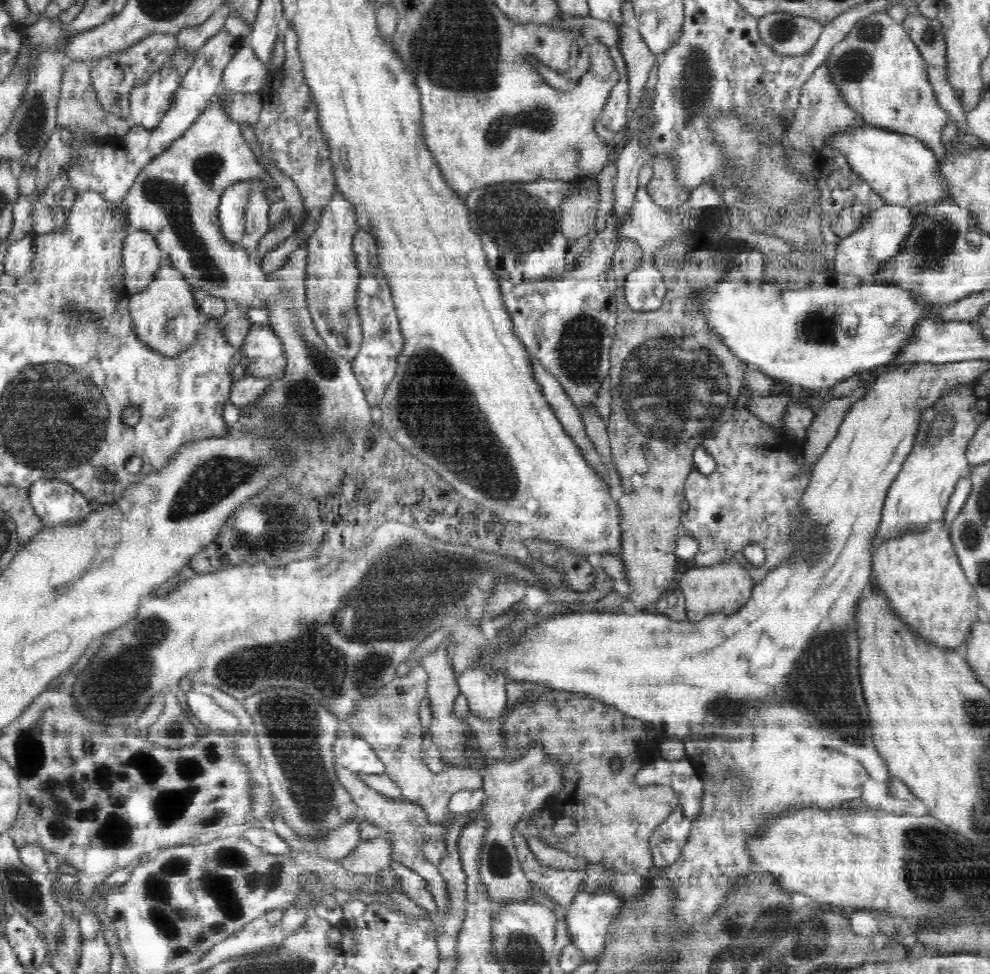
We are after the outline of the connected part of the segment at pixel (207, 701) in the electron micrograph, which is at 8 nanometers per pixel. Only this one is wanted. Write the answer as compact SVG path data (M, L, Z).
M196 687L187 694L188 713L194 715L201 724L208 726L215 733L236 735L238 732L238 718L231 712L220 707L209 695L196 692Z

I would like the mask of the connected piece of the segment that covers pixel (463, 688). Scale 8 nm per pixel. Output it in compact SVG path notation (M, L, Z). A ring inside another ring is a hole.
M470 664L457 678L459 692L466 696L469 712L484 720L494 720L506 710L506 676L487 672L485 666Z

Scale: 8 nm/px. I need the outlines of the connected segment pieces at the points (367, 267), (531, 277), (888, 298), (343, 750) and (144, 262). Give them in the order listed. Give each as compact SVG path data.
M358 230L352 238L352 251L360 270L358 294L356 294L356 311L360 316L363 342L358 356L351 363L354 374L365 392L369 406L380 406L388 385L392 382L397 368L397 356L402 354L404 337L399 330L398 317L394 311L394 302L384 273L380 271L377 260L377 240L368 232Z
M538 179L532 182L502 181L470 191L463 197L470 217L472 230L480 237L489 268L499 278L510 283L538 283L554 280L573 268L575 260L594 240L596 228L591 235L566 238L561 231L562 199L579 189L581 180Z
M746 248L734 253L736 256L732 258L728 276L721 281L720 286L715 287L716 292L712 292L714 289L699 291L708 325L740 360L754 364L776 382L786 382L807 398L816 398L824 390L831 390L838 382L863 370L875 369L894 361L897 352L906 347L906 342L914 336L917 324L928 317L936 318L938 310L945 307L922 305L912 297L912 291L884 285L872 279L865 280L855 288L778 288L766 282L762 252Z
M341 727L334 742L336 762L354 774L387 775L386 768L372 745L350 729Z
M134 231L125 236L121 255L125 290L130 296L143 292L160 268L161 251L156 239L147 232Z

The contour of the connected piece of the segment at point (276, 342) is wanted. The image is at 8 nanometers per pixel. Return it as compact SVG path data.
M254 324L242 348L246 372L254 377L281 379L286 372L286 354L281 339L269 325Z

